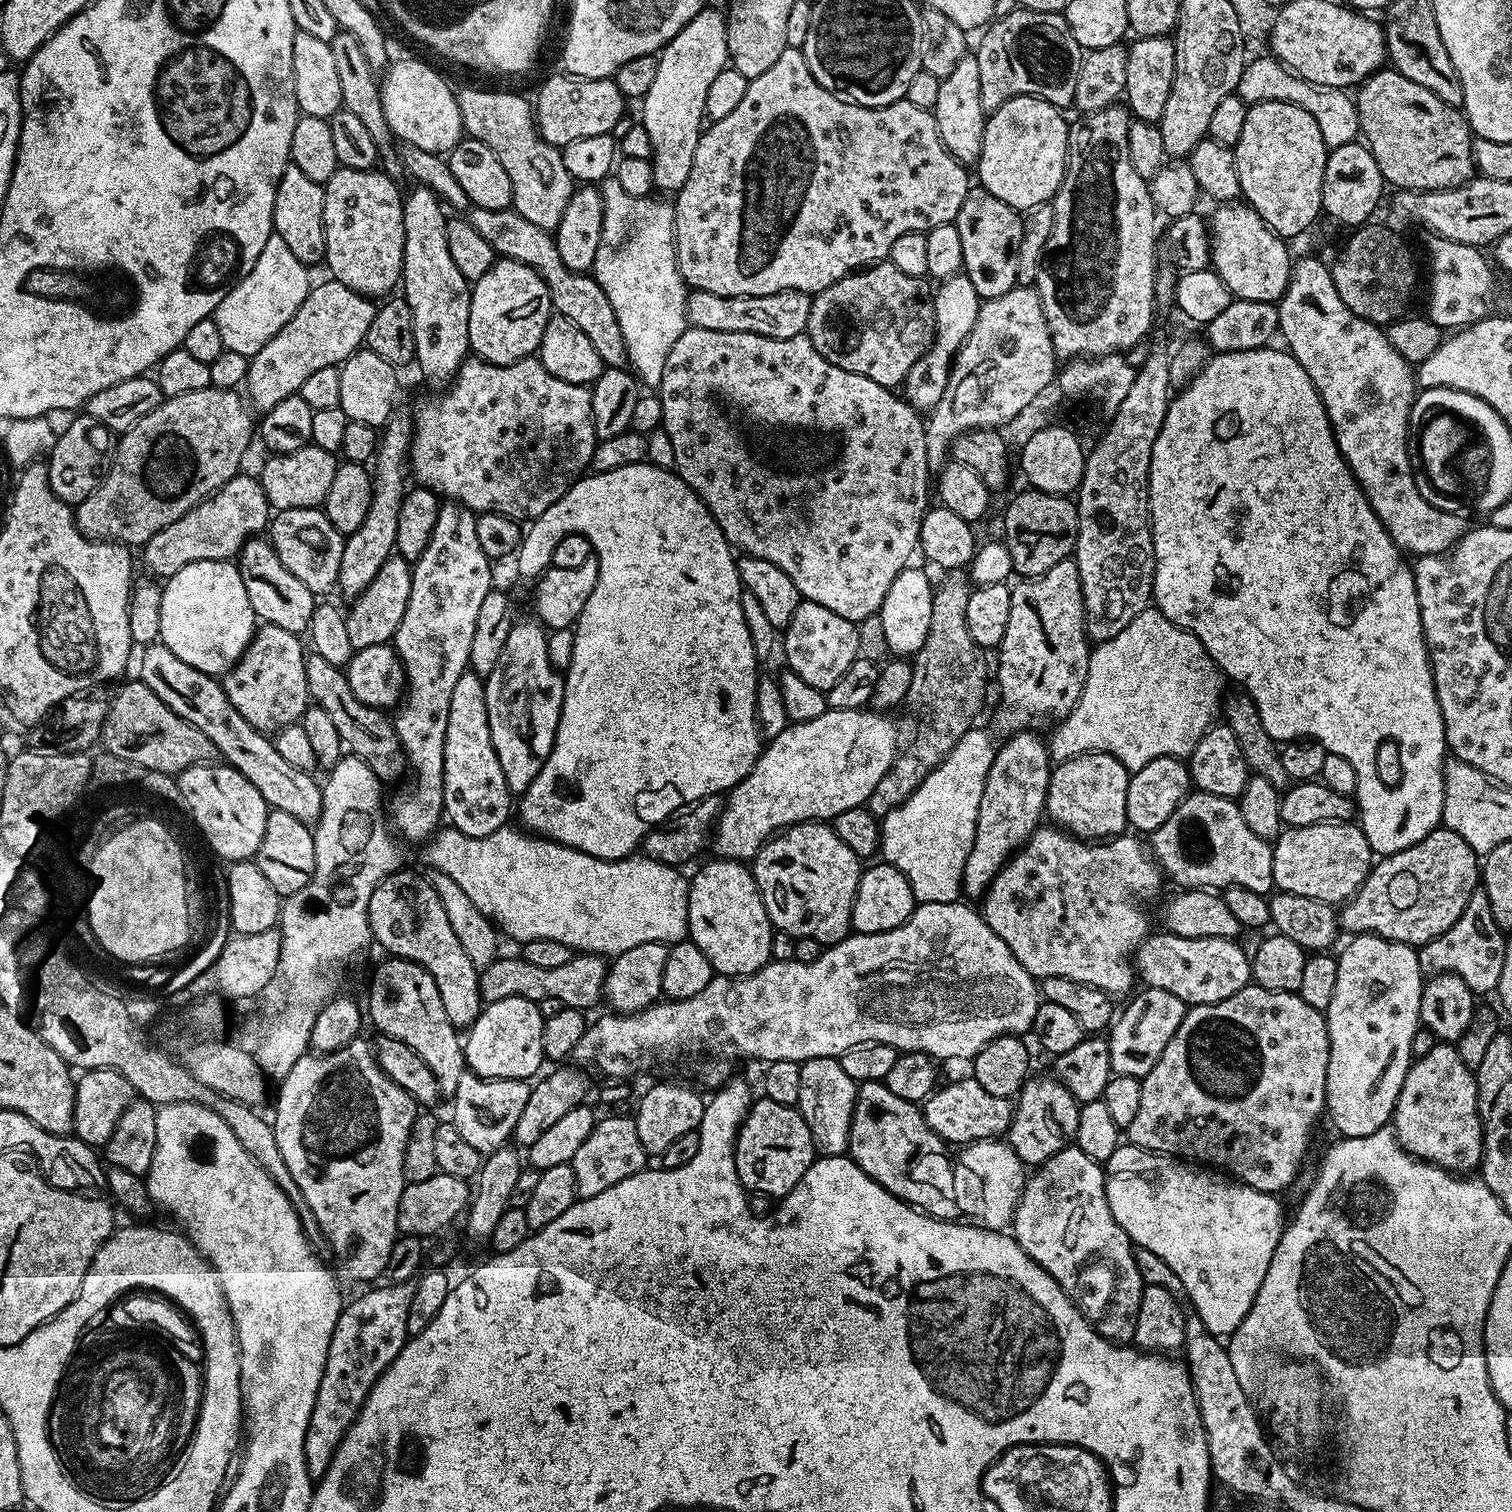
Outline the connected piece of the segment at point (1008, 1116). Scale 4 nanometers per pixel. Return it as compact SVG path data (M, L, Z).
M971 1078L956 1080L945 1088L937 1087L927 1100L923 1101L924 1121L934 1134L938 1134L949 1146L967 1146L979 1140L994 1140L1003 1137L1012 1124L1013 1101L986 1094L982 1086Z

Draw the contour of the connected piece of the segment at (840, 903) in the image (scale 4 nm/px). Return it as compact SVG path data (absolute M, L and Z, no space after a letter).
M827 823L793 824L784 829L760 847L750 867L773 929L795 938L814 938L821 946L837 944L852 932L852 903L862 860Z

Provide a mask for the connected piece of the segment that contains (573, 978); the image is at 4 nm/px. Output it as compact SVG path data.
M576 954L570 962L554 966L554 970L534 966L522 958L512 956L497 958L479 973L480 994L485 1001L521 996L539 1002L542 998L562 998L565 1008L589 1010L601 1003L604 994L604 979L608 973L605 957L595 954Z

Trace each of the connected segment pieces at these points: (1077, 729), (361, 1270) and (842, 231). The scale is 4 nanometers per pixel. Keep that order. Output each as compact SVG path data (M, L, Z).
M1150 606L1146 610L1142 610L1142 614L1138 614L1138 618L1134 618L1134 622L1130 622L1130 626L1126 626L1126 630L1122 630L1122 634L1114 634L1114 638L1110 638L1101 644L1096 644L1091 649L1088 658L1088 673L1086 674L1082 694L1078 698L1072 713L1065 716L1063 720L1053 727L1056 729L1052 732L1052 740L1050 739L1051 759L1059 762L1069 760L1075 756L1081 756L1087 752L1105 752L1114 758L1118 758L1118 762L1122 762L1122 766L1126 766L1129 773L1134 773L1142 766L1146 766L1146 762L1154 762L1154 758L1162 758L1163 756L1187 758L1191 756L1194 746L1198 746L1198 742L1202 739L1204 733L1213 727L1214 721L1221 715L1222 701L1226 695L1224 684L1226 685L1224 673L1209 658L1208 651L1204 649L1200 639L1184 628L1179 628L1174 622L1170 622L1170 618L1163 616L1159 608Z
M357 1038L352 1040L342 1048L342 1050L334 1050L333 1052L326 1052L323 1054L306 1054L302 1058L298 1058L298 1062L294 1062L294 1066L290 1070L290 1074L286 1074L279 1081L280 1093L276 1096L276 1120L271 1121L272 1129L274 1130L274 1138L278 1138L278 1150L282 1150L282 1159L286 1161L286 1170L290 1170L291 1176L294 1177L294 1182L298 1182L298 1190L302 1190L302 1194L306 1194L306 1202L310 1205L310 1210L314 1210L314 1218L318 1218L318 1226L324 1231L324 1239L327 1247L332 1247L334 1255L340 1259L340 1264L353 1276L356 1280L372 1280L368 1282L376 1282L384 1276L384 1267L386 1262L390 1262L390 1250L394 1246L398 1235L398 1229L396 1227L396 1219L398 1218L398 1198L402 1198L402 1190L404 1189L404 1175L402 1174L402 1154L406 1150L406 1142L408 1141L408 1135L410 1134L410 1126L414 1122L416 1113L418 1111L418 1105L406 1090L402 1090L395 1082L393 1082L388 1075L380 1069L380 1065L376 1063L374 1059L374 1048L371 1043L367 1044L364 1038Z
M787 47L778 57L778 62L764 74L749 79L748 89L738 102L737 108L726 114L726 118L711 121L701 131L698 146L694 150L694 162L686 182L674 196L674 230L676 231L676 257L680 277L689 289L709 292L719 296L773 296L779 292L807 292L815 294L834 286L843 276L883 261L890 246L902 234L927 233L934 226L951 224L955 221L962 202L970 190L969 169L957 162L946 150L938 134L938 122L929 109L914 106L906 98L881 108L867 108L845 100L843 96L826 90L810 74L803 51Z

